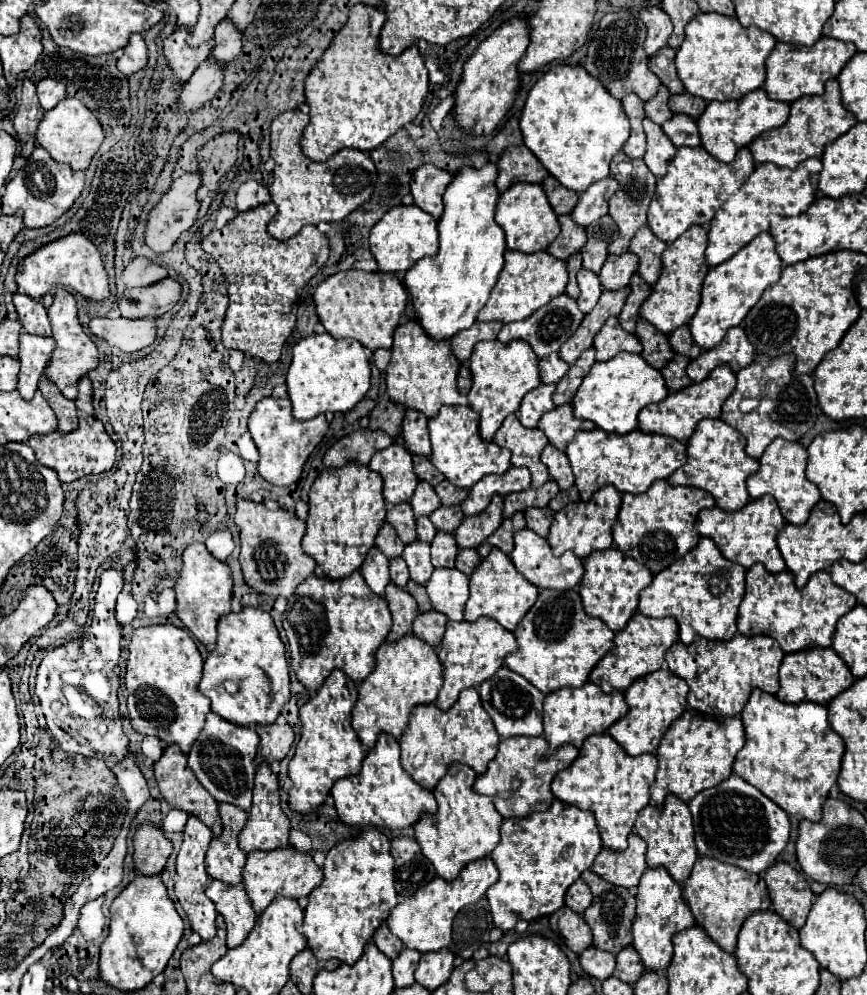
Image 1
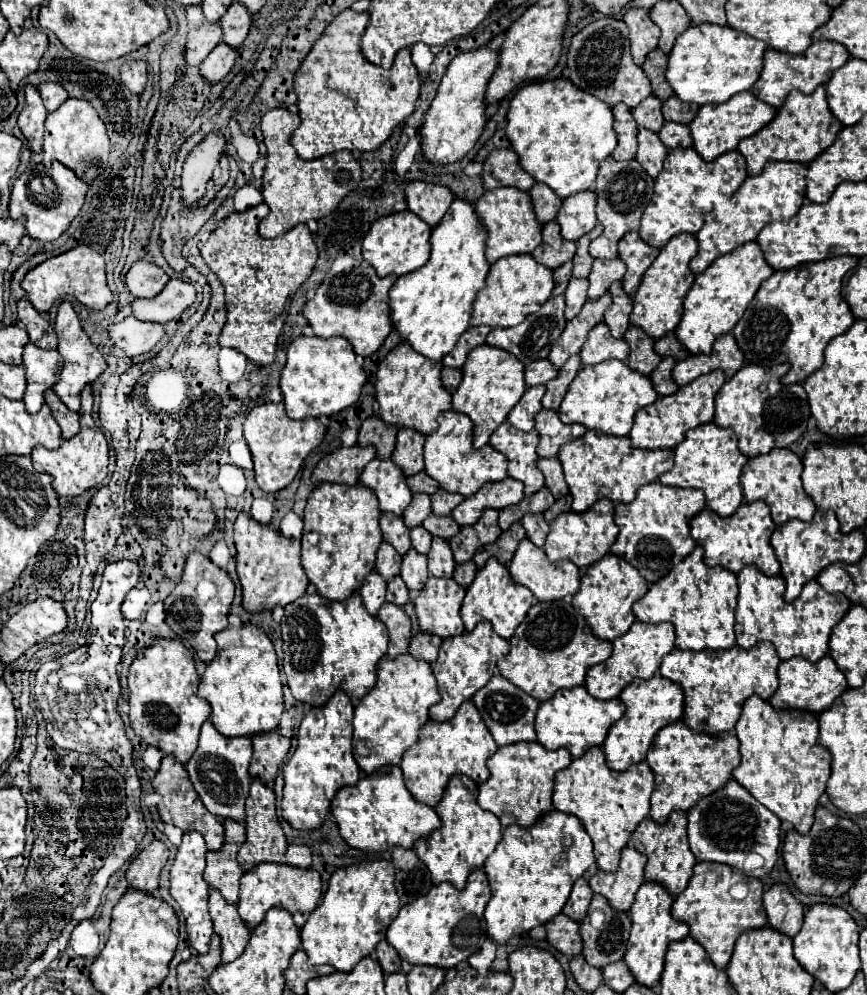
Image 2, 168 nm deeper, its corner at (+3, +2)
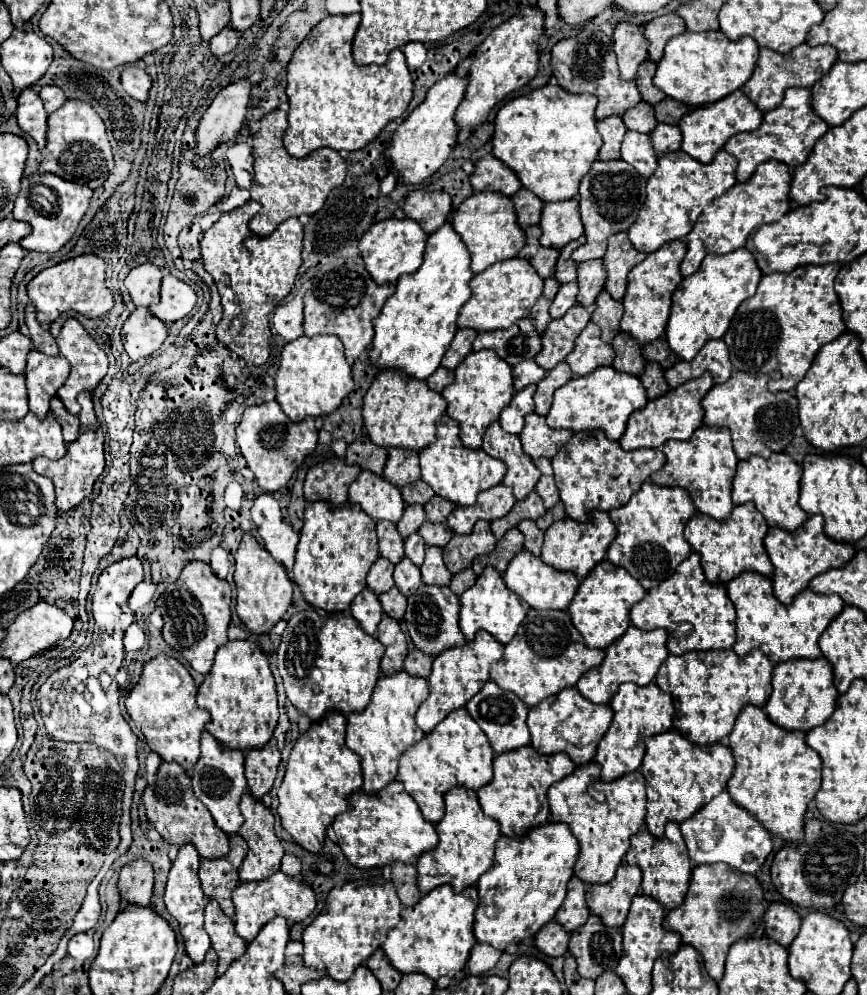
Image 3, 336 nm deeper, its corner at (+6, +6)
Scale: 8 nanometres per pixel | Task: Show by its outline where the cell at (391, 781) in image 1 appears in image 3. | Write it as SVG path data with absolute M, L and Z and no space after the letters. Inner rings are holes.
M392 781L392 785L378 795L358 791L350 797L350 805L352 807L346 813L336 817L332 829L348 863L358 869L384 867L394 861L414 863L422 853L434 849L438 843L434 825L424 821L416 801L404 791L402 783Z

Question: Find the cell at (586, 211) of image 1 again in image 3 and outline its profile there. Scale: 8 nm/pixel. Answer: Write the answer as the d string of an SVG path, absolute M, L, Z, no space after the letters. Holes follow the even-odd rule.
M568 199L568 203L546 203L538 225L542 229L542 247L562 249L566 243L584 235L578 213L578 201L574 199Z

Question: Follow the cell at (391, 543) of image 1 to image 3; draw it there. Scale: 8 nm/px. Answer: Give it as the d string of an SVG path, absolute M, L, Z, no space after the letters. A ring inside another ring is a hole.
M378 557L368 573L368 589L374 591L376 595L382 595L388 589L392 589L394 587L392 571L394 571L394 565L388 563L384 557Z

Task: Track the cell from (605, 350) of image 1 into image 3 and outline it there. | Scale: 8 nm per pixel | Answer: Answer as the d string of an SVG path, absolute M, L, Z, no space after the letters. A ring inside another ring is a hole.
M590 321L576 337L572 353L566 357L572 373L584 377L598 367L612 365L612 347L600 339L600 329Z

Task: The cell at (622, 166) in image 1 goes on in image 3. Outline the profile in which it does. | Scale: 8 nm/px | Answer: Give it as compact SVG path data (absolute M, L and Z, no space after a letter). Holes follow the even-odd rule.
M622 159L592 163L588 175L584 175L580 183L580 197L578 197L586 243L572 253L572 259L576 263L588 259L602 259L606 251L606 239L614 233L628 231L638 211L642 209L644 199L646 199L646 177L638 175L638 171L632 165L624 163Z

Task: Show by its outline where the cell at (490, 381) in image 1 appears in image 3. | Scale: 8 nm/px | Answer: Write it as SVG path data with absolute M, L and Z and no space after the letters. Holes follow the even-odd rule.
M472 351L456 367L456 379L442 391L448 403L448 417L456 419L460 425L460 439L468 449L480 449L486 427L498 419L500 411L512 401L512 369L494 351Z

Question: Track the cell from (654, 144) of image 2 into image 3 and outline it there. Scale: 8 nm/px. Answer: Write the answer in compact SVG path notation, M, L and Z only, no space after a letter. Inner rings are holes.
M626 131L622 141L622 159L644 177L650 177L654 173L658 161L656 153L652 151L650 137L638 131Z

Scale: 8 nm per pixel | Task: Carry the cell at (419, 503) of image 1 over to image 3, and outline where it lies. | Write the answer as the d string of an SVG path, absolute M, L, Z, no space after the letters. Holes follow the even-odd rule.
M412 505L412 507L406 507L406 509L404 509L404 515L402 515L402 519L400 519L400 523L398 523L396 527L398 527L398 533L406 539L408 535L416 533L424 521L426 521L424 507Z

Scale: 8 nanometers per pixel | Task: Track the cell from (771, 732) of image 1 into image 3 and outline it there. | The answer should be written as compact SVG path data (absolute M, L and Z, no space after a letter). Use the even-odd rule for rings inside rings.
M748 705L738 715L734 731L730 733L730 749L732 749L732 755L736 759L734 775L728 781L728 789L726 789L732 803L746 809L750 815L754 815L758 819L758 823L768 833L772 833L774 837L780 837L786 843L800 845L804 841L804 813L806 813L806 807L814 799L816 791L820 789L820 781L822 781L820 757L816 755L816 751L812 751L804 743L804 733L802 731L794 731L794 733L784 731L784 729L772 725L772 721L766 717L766 713L760 707Z

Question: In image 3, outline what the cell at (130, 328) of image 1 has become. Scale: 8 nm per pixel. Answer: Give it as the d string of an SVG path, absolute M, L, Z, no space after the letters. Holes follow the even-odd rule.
M138 307L122 327L122 343L132 361L152 355L168 337L166 325L146 307Z

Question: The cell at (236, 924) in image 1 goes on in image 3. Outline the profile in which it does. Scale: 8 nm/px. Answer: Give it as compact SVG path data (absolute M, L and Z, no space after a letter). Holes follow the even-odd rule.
M210 901L204 911L204 929L218 953L218 975L224 975L230 963L244 955L246 943L234 933L234 923L220 911L216 901Z

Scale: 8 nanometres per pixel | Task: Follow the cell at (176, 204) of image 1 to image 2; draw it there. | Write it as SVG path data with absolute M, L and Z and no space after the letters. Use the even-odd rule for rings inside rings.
M209 133L185 159L181 173L181 203L189 211L197 207L197 201L205 195L205 187L211 181L213 169L225 151L225 137L221 133Z

